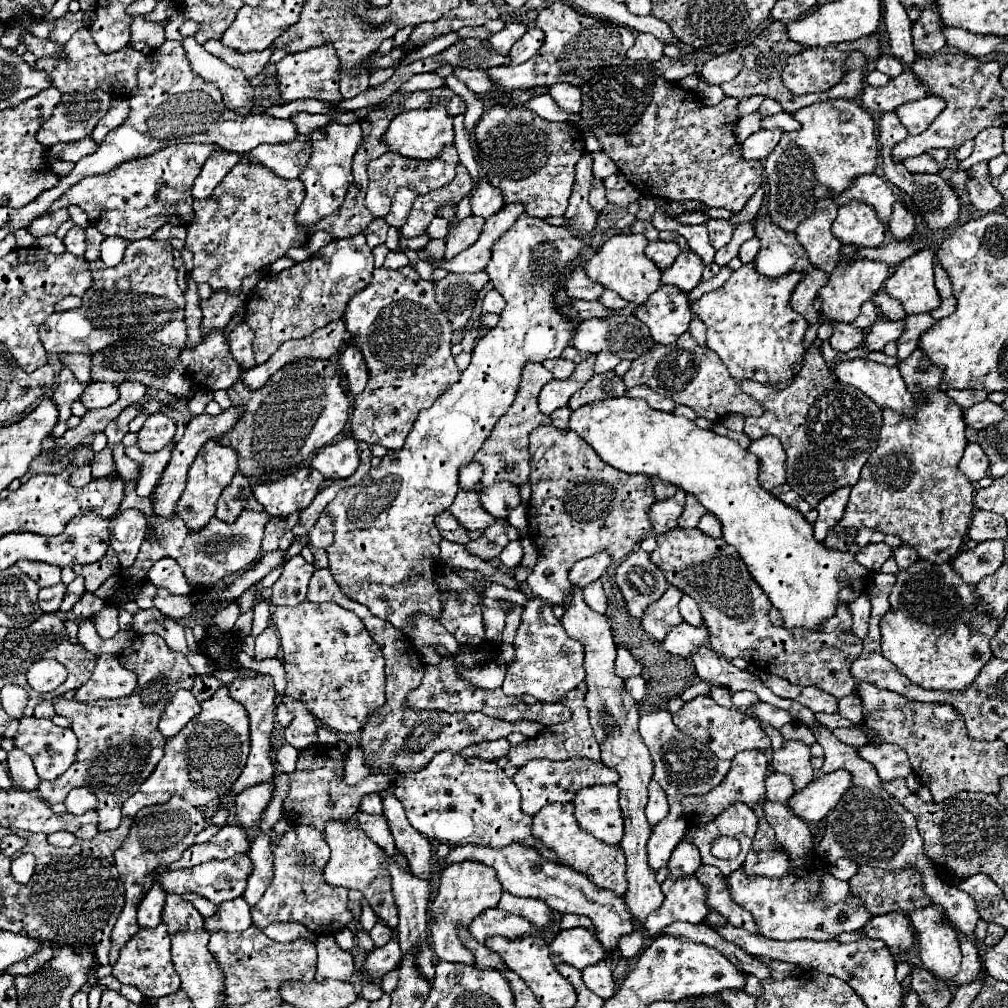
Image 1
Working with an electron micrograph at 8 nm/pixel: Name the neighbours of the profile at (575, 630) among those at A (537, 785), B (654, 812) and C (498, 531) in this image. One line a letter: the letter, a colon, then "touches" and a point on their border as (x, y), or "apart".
A: touches (612, 769)
B: touches (645, 806)
C: apart

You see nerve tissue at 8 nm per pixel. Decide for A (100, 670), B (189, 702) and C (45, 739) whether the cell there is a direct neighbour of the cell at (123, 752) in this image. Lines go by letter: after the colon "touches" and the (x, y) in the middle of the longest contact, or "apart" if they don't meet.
A: touches (114, 699)
B: touches (166, 706)
C: touches (74, 758)

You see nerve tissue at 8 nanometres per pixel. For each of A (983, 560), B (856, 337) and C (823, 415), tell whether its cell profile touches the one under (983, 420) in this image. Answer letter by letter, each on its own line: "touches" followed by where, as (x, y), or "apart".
A: apart
B: apart
C: apart

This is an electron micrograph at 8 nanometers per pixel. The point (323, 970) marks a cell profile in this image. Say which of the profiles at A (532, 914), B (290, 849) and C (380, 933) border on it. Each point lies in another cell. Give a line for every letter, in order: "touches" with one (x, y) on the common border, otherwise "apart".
A: apart
B: touches (325, 934)
C: apart

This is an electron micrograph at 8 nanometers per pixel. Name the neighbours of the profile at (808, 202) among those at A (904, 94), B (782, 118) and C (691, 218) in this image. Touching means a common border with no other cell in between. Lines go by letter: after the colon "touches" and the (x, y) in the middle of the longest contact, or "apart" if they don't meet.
A: touches (863, 107)
B: touches (798, 121)
C: apart

